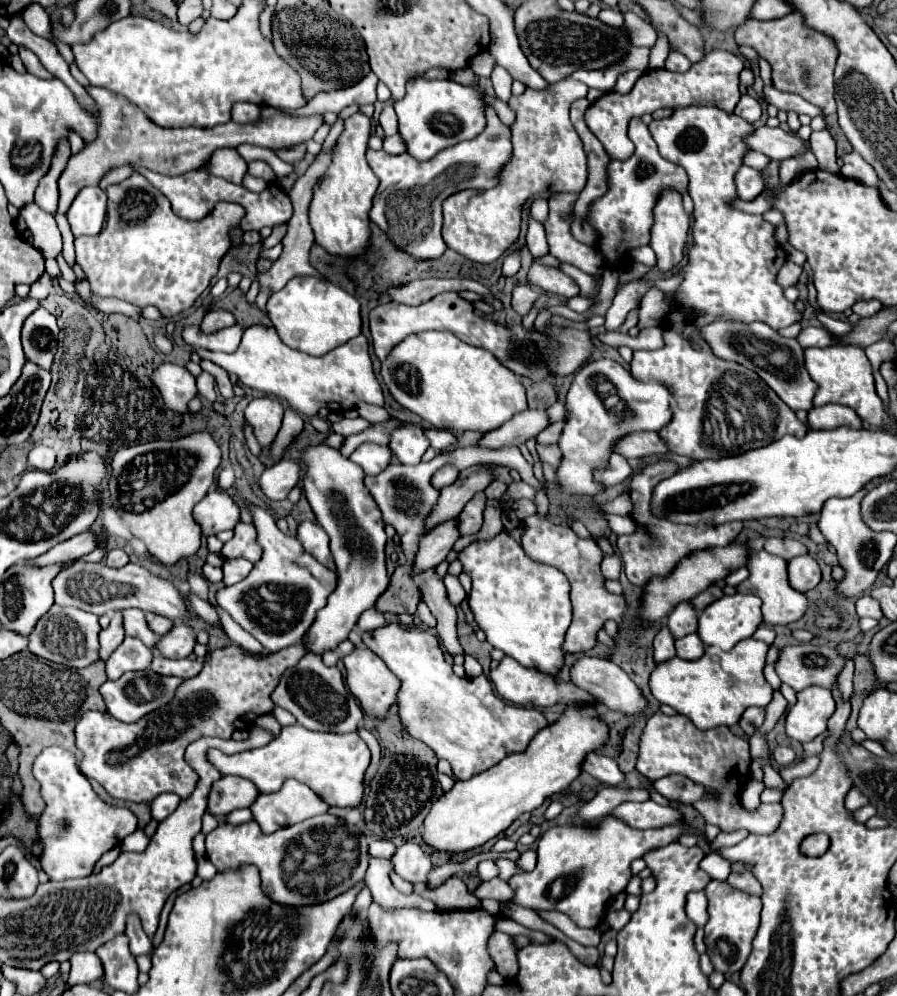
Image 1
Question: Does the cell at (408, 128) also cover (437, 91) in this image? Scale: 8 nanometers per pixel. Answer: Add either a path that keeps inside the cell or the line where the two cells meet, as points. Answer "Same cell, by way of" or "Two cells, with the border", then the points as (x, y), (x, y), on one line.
Same cell, by way of (425, 107)

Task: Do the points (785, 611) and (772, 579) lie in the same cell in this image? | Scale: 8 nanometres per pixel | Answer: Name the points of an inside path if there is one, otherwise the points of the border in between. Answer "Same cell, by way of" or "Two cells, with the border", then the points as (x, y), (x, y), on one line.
Same cell, by way of (786, 598)

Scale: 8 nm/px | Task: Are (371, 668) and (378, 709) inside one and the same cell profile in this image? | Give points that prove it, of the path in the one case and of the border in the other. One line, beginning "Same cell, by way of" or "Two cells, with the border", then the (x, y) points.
Same cell, by way of (362, 690)

